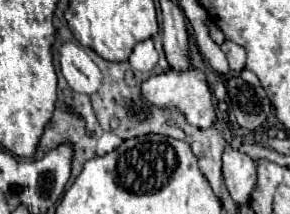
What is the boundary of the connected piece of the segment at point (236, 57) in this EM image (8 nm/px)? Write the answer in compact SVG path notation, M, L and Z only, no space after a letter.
M225 41L221 45L223 53L227 55L227 61L229 61L229 69L235 71L235 73L241 73L241 69L245 67L245 49L233 41Z

